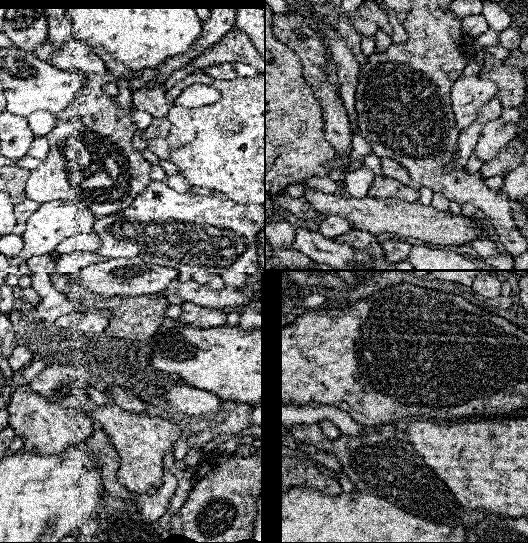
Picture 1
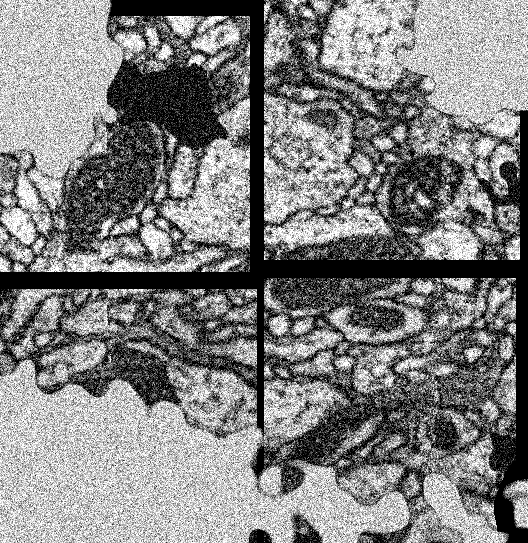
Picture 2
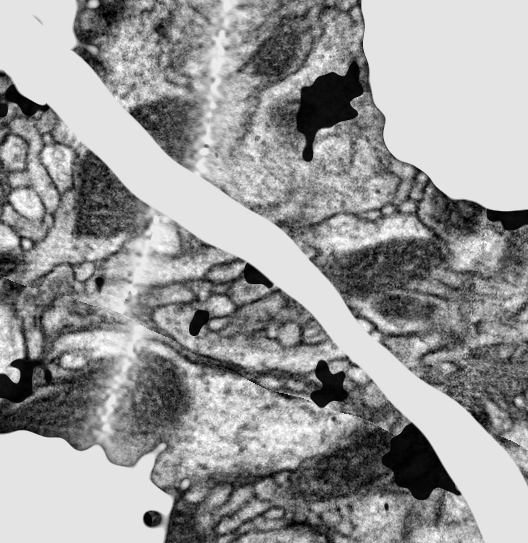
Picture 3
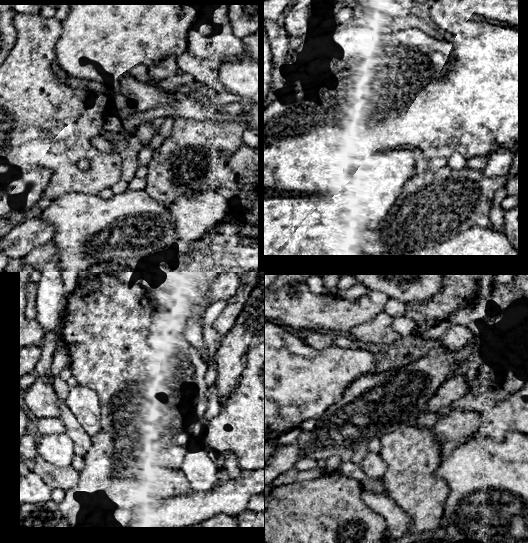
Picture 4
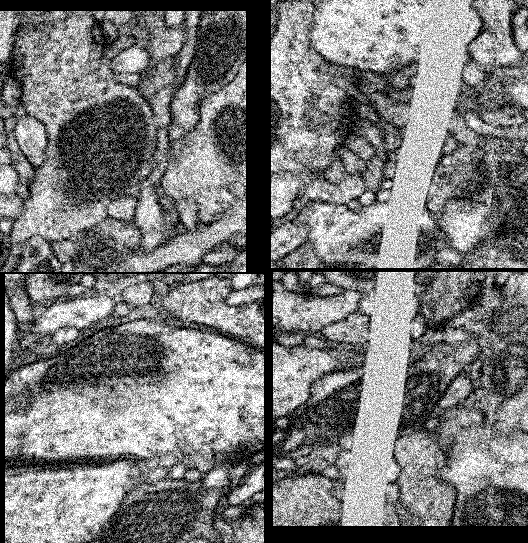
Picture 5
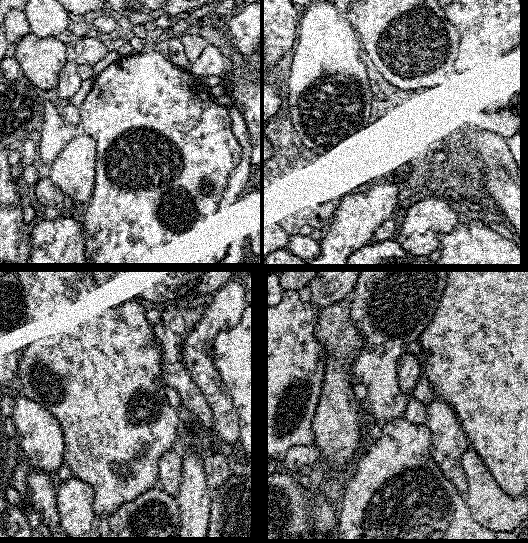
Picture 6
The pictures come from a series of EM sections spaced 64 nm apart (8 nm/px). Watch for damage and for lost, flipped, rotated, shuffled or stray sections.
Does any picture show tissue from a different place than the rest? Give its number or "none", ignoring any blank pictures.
6

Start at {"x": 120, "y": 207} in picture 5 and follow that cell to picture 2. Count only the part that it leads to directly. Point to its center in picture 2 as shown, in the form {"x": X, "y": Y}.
{"x": 131, "y": 226}

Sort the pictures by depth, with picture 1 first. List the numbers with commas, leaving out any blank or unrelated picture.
1, 2, 3, 4, 5

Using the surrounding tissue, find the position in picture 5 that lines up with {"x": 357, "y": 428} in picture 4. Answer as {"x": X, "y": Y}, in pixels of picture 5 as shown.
{"x": 331, "y": 427}

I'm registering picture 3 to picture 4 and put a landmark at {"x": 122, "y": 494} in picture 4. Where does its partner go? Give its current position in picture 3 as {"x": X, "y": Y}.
{"x": 88, "y": 248}

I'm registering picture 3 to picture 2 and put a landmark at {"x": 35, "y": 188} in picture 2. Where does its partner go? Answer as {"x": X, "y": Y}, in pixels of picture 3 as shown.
{"x": 45, "y": 172}

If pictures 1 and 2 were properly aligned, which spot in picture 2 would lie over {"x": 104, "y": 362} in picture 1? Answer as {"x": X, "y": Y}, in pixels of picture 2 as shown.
{"x": 406, "y": 414}

